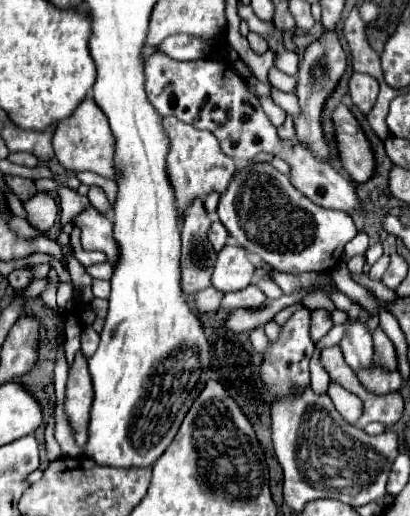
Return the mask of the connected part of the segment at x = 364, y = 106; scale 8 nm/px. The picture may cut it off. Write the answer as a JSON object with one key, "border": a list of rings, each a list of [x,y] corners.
{"border":[[[353,73],[349,79],[349,95],[353,99],[353,103],[359,107],[359,111],[363,115],[367,115],[371,111],[371,107],[375,105],[379,93],[379,85],[373,77],[365,75],[365,73]]]}

